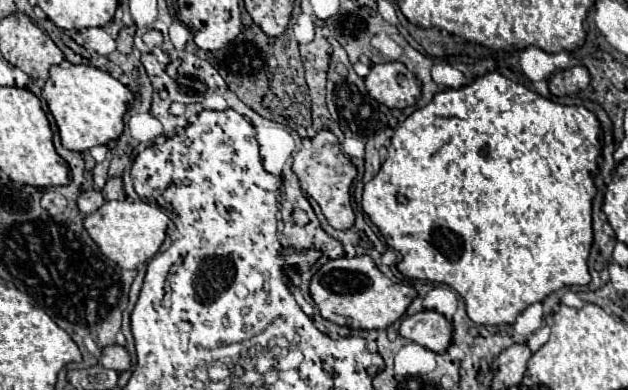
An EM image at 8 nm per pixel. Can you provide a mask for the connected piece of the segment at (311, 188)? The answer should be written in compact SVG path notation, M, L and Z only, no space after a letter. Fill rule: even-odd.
M320 130L316 138L312 138L312 146L294 156L292 170L298 174L302 190L320 204L332 228L348 230L354 226L354 210L350 206L350 186L352 180L356 178L356 168L350 162L350 158L340 152L340 142L332 132Z

